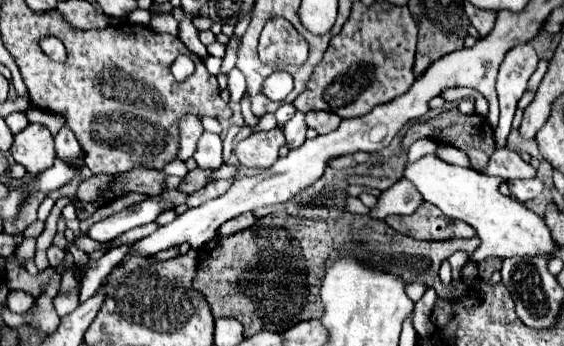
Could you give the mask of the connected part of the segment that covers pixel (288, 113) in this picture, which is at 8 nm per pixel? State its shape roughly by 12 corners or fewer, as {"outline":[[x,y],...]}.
{"outline":[[283,105],[275,111],[277,125],[283,125],[293,117],[295,105]]}

